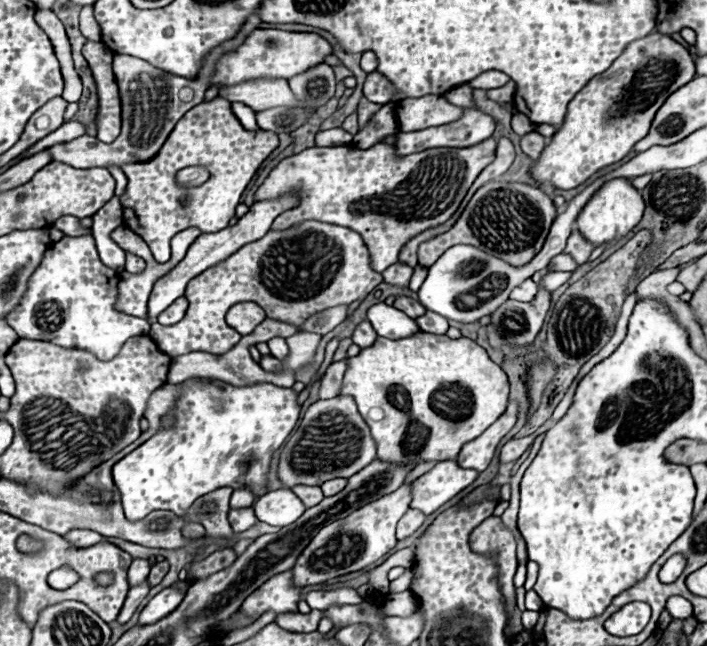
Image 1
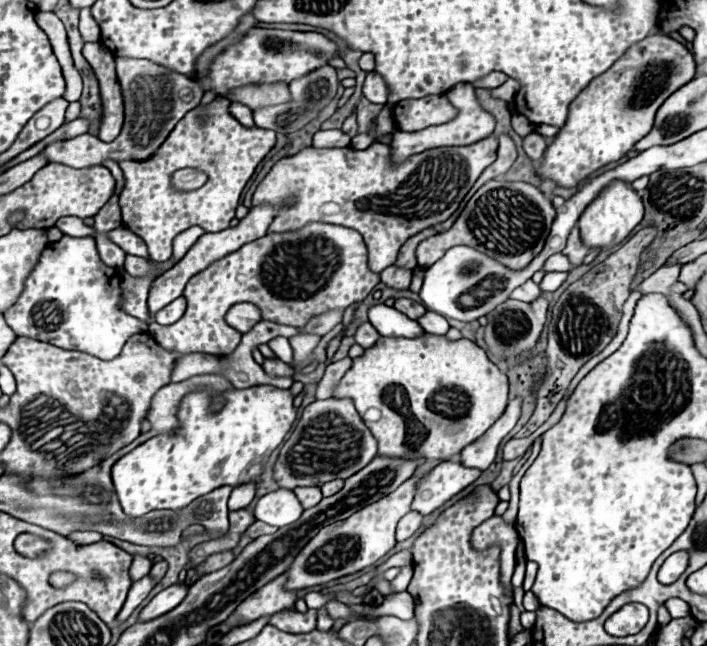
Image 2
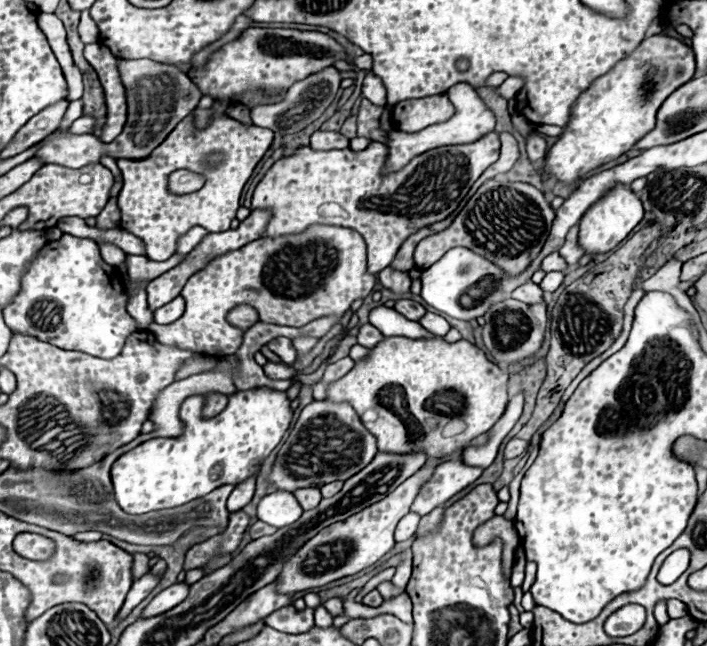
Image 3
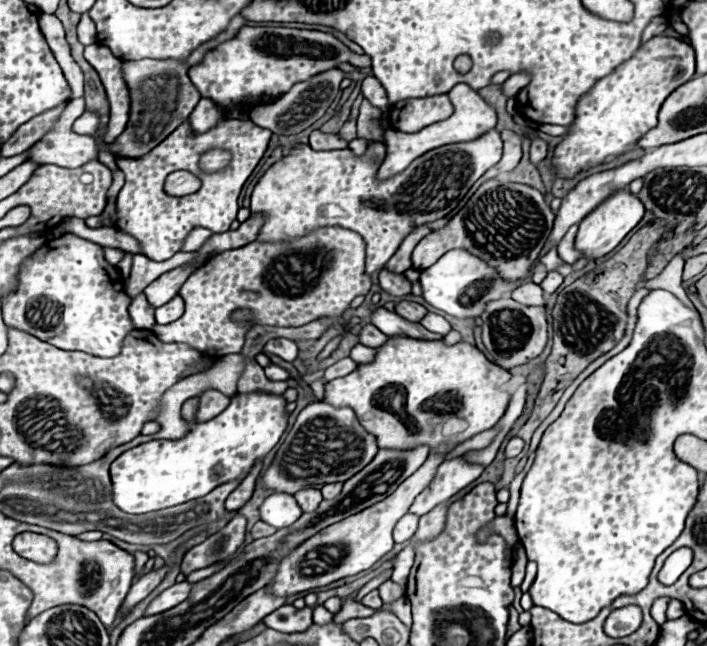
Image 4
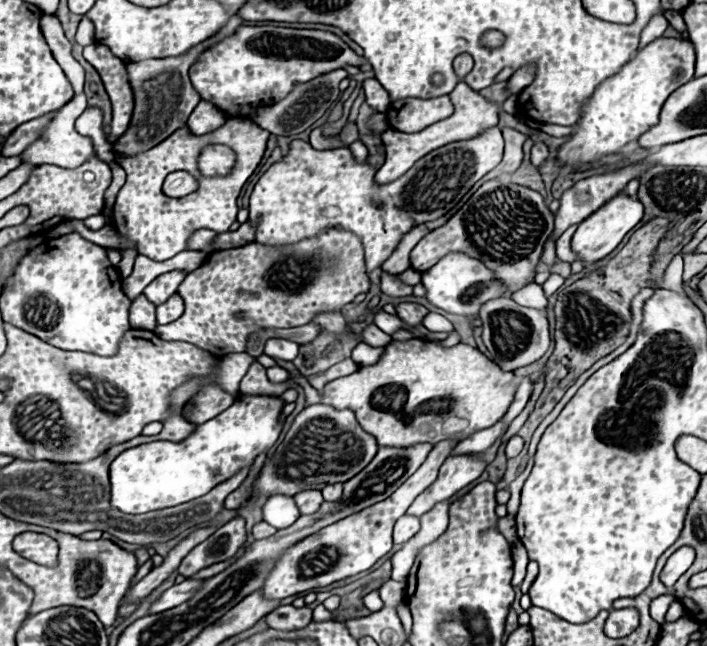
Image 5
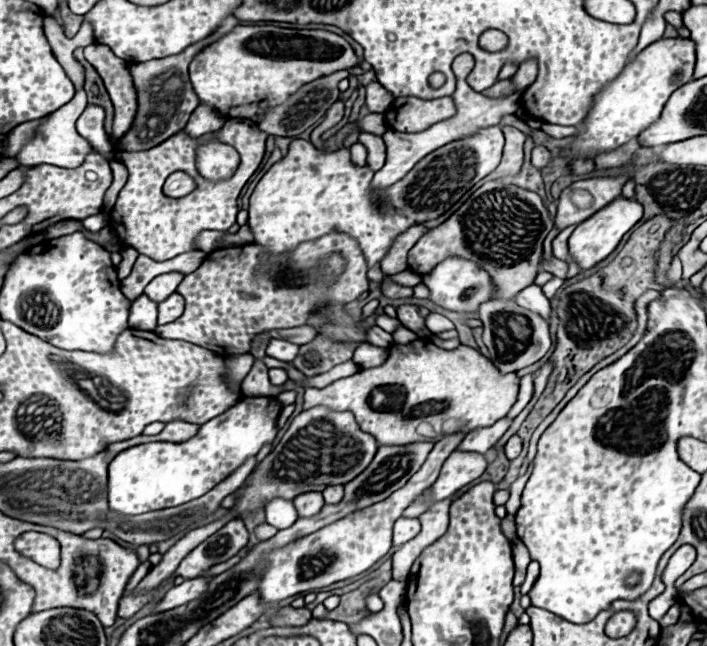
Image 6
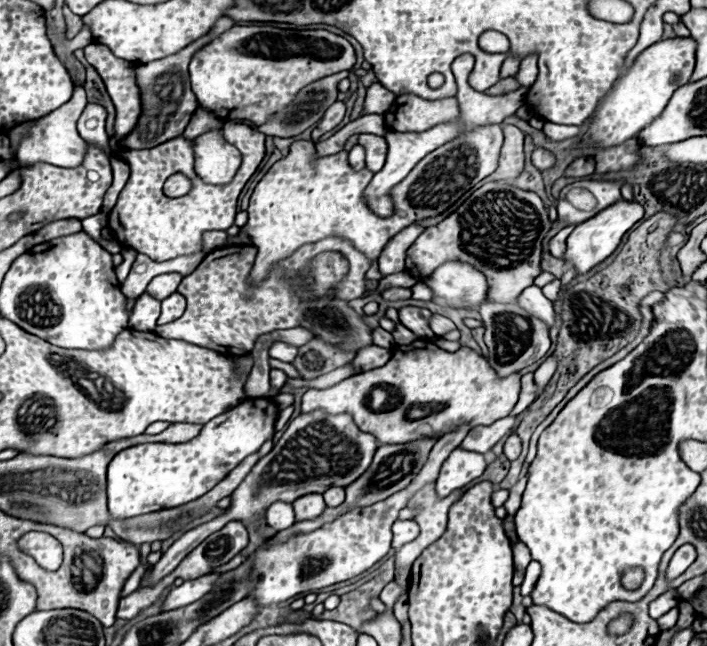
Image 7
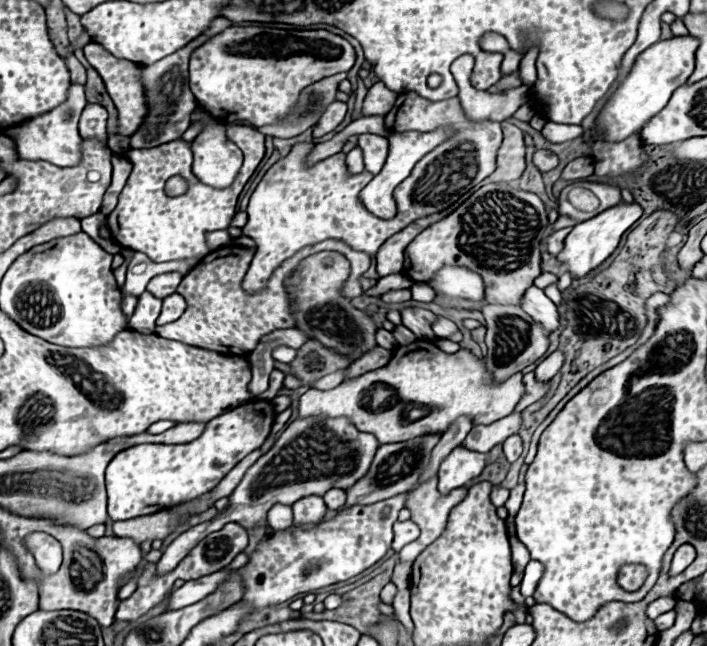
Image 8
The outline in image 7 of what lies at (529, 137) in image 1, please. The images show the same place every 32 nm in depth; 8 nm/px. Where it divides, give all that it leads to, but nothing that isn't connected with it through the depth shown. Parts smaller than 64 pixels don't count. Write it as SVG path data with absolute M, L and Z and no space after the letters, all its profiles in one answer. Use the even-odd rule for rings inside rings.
M536 148L532 152L532 164L538 168L538 170L548 170L556 164L556 156L544 148Z

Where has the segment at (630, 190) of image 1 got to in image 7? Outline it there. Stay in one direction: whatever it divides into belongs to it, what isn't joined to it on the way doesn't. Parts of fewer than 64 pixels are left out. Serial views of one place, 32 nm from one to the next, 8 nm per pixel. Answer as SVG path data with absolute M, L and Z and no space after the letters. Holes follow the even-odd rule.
M620 200L614 206L598 212L594 218L578 224L572 230L572 234L566 240L566 252L562 260L568 262L576 270L576 274L586 274L588 270L604 262L618 248L622 236L642 218L642 214L644 214L644 208L638 202L626 202L626 200Z

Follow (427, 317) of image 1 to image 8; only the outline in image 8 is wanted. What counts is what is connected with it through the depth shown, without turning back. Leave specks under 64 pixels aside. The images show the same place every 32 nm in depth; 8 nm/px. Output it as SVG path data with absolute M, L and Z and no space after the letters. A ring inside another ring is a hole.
M438 318L436 322L434 322L434 336L438 338L438 340L446 340L446 338L450 338L454 332L458 332L458 326L452 322L452 320L446 320L446 318Z

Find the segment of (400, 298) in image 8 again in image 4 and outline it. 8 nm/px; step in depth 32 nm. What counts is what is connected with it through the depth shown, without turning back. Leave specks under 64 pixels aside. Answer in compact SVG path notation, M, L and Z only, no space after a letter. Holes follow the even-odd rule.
M388 270L380 272L380 286L384 292L388 292L392 296L406 296L412 292L412 284L408 280L404 280L402 274L394 274Z

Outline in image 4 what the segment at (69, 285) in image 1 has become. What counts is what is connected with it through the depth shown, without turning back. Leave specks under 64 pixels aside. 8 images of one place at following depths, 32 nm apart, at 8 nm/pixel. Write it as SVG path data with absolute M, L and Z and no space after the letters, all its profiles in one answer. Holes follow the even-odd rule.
M64 234L56 240L44 242L38 248L38 252L34 252L34 258L26 258L26 262L22 262L16 290L2 300L2 314L8 326L24 330L44 342L54 344L56 348L80 350L94 356L112 358L114 354L120 352L124 336L130 330L134 330L132 320L126 314L128 304L130 298L124 294L122 276L116 266L106 262L102 246L90 240L82 240L76 234Z

